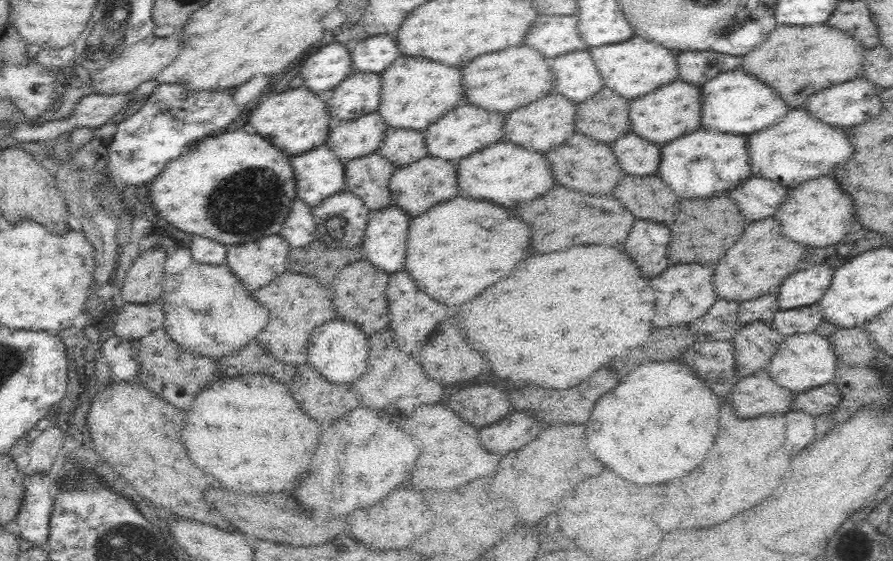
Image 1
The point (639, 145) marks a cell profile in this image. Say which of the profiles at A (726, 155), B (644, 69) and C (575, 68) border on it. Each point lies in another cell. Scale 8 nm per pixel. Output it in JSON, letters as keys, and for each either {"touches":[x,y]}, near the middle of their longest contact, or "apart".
{"A":{"touches":[660,160]},"B":"apart","C":"apart"}

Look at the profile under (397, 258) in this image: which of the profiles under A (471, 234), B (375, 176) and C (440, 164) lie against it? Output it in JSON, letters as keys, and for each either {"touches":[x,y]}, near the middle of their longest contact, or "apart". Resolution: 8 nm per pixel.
{"A":{"touches":[406,243]},"B":{"touches":[381,208]},"C":{"touches":[403,209]}}

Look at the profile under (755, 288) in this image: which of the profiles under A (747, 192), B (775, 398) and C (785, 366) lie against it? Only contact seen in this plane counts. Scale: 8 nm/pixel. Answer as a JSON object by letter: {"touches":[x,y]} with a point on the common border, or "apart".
{"A":{"touches":[762,219]},"B":"apart","C":"apart"}

